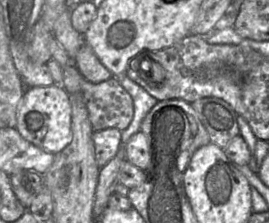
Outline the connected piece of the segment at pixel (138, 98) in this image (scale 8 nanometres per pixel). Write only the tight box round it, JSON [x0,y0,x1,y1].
[116,75,158,146]

